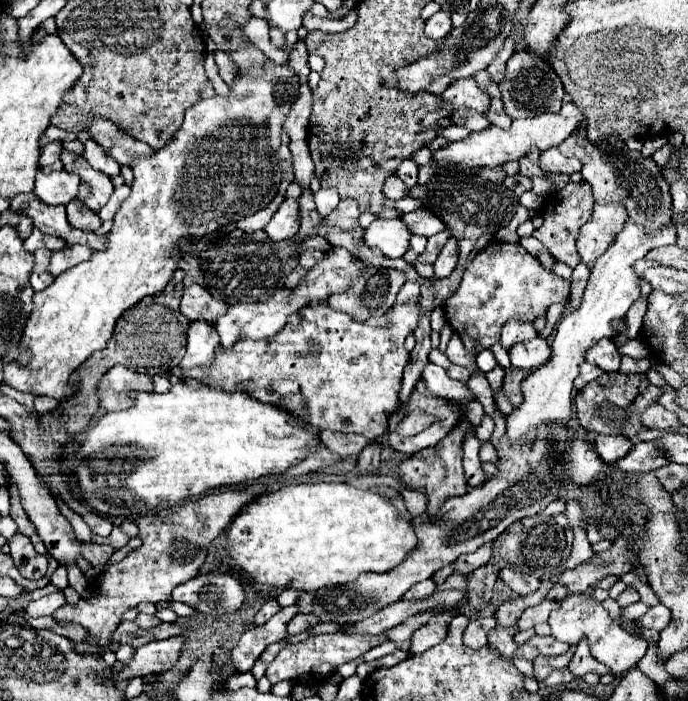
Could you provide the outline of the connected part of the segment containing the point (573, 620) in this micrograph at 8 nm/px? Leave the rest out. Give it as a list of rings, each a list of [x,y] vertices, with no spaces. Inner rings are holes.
[[[593,591],[573,593],[567,599],[563,599],[561,607],[549,615],[549,625],[551,625],[551,635],[563,643],[577,645],[579,641],[587,639],[591,655],[597,661],[605,663],[611,669],[611,673],[627,673],[629,669],[633,669],[637,665],[637,661],[647,651],[647,641],[641,637],[631,637],[631,633],[627,633],[607,613],[607,609],[601,605],[601,601],[597,601]]]

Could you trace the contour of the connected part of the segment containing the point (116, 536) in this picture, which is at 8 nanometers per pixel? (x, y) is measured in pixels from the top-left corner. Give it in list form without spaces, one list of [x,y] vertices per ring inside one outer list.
[[[114,526],[111,534],[108,537],[101,537],[99,535],[93,535],[93,542],[101,545],[109,545],[115,550],[119,550],[124,547],[130,538],[125,535],[119,526]]]

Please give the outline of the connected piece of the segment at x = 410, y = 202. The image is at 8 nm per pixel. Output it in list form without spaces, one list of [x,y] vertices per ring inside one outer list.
[[[403,199],[403,201],[385,201],[385,205],[389,205],[389,207],[395,207],[395,209],[409,209],[409,211],[419,211],[419,209],[423,209],[421,205],[419,205],[419,201],[417,199]]]

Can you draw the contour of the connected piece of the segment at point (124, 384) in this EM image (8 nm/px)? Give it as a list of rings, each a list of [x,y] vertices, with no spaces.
[[[115,365],[101,377],[97,385],[97,399],[99,405],[107,411],[125,409],[127,405],[131,405],[131,391],[153,391],[151,377],[123,365]]]

